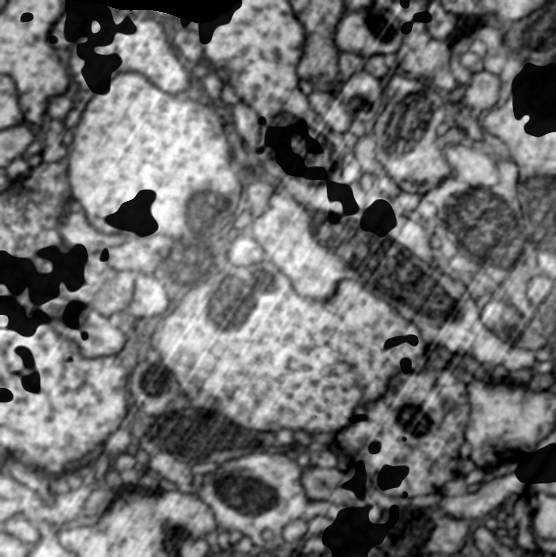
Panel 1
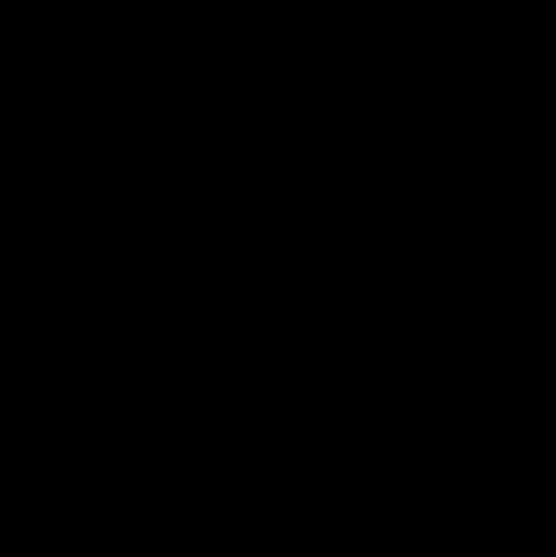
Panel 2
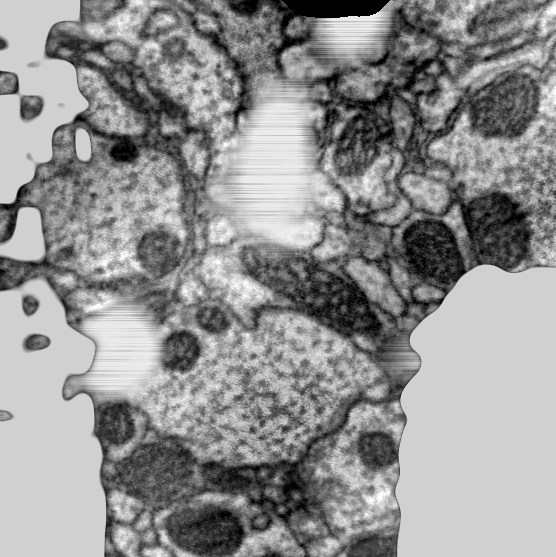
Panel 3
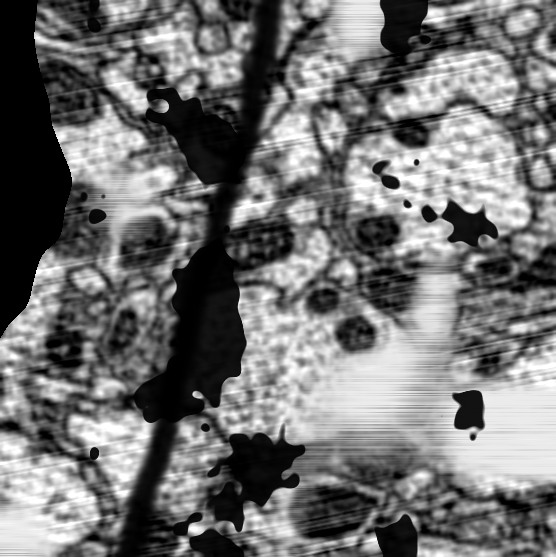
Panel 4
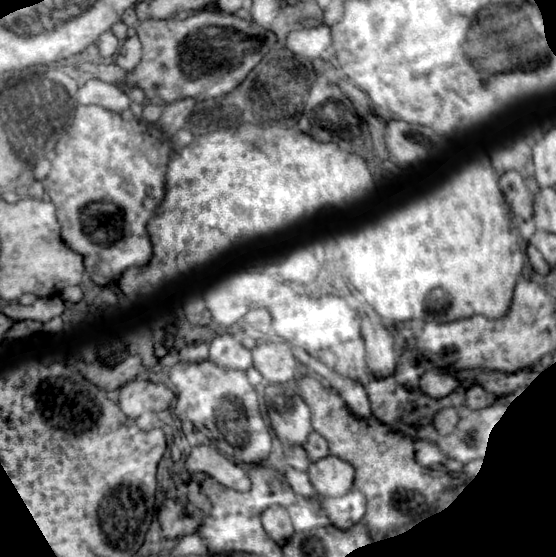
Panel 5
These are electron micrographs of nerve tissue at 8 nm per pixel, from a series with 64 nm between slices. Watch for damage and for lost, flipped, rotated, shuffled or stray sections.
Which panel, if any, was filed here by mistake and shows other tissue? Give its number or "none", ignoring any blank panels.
none

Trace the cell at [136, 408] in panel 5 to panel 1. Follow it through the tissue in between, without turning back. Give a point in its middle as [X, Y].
[469, 165]

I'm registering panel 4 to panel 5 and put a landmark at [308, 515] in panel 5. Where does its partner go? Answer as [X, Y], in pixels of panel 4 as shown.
[247, 29]

